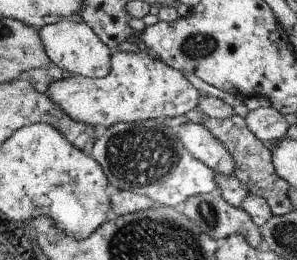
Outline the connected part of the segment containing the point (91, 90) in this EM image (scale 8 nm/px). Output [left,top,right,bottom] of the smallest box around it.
[49,49,199,128]

